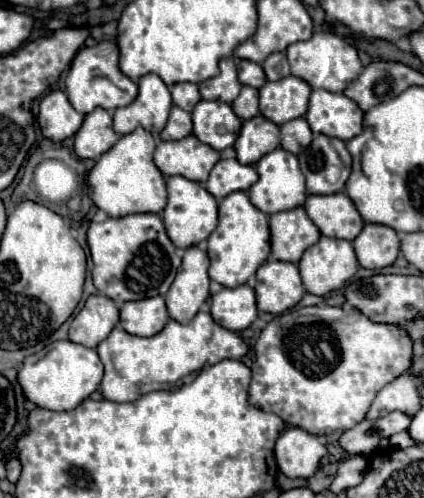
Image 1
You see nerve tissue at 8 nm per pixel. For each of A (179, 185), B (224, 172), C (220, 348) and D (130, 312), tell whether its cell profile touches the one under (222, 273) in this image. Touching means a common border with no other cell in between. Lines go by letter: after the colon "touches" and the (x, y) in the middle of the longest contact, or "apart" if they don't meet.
A: touches (216, 224)
B: touches (232, 192)
C: apart
D: apart

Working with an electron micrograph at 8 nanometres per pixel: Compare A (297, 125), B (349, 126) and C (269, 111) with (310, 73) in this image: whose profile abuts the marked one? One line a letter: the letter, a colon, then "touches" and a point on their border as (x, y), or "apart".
A: apart
B: touches (327, 90)
C: touches (303, 80)

